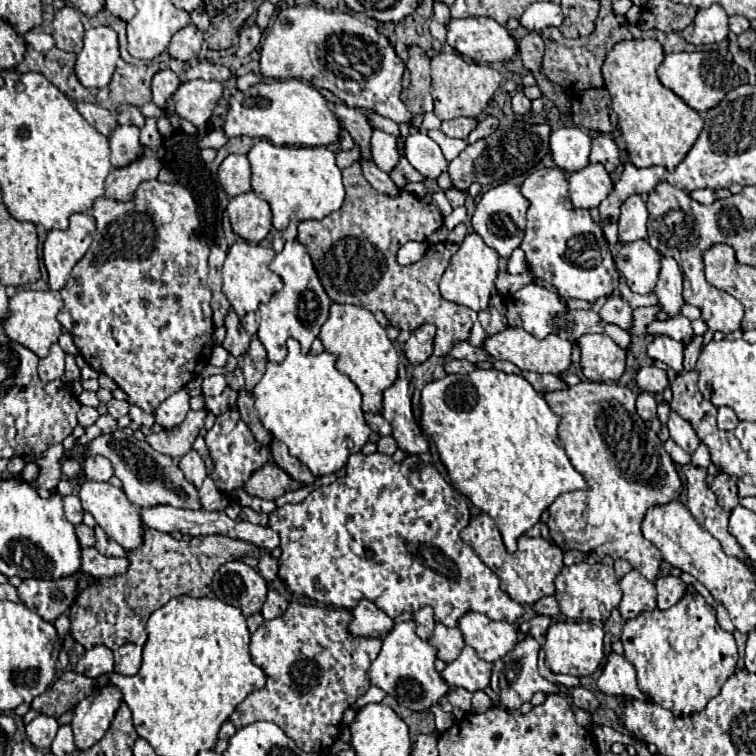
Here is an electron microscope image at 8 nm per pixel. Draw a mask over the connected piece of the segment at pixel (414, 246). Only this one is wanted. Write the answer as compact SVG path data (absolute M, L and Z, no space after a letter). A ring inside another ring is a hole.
M409 241L405 243L401 249L399 249L399 263L401 265L411 265L411 263L417 263L423 255L425 255L425 249L427 249L427 243L417 243L417 241Z

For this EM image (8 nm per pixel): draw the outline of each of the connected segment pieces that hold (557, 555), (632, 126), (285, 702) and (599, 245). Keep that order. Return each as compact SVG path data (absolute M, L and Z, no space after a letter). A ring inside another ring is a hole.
M477 515L471 519L471 523L461 531L461 539L475 549L475 553L481 557L481 561L501 579L503 591L521 605L533 605L541 597L553 595L555 585L553 579L563 569L563 553L557 545L543 537L519 537L519 549L511 555L505 551L505 545L501 541L499 529L495 527L493 519L489 515Z
M653 39L617 43L603 65L603 77L613 99L613 111L619 117L619 129L631 163L639 169L661 165L667 171L673 171L697 141L703 129L703 119L681 97L659 83L655 69L661 61L663 49Z
M293 601L293 603L289 603L289 607L287 607L287 611L285 611L283 615L279 615L279 617L275 617L275 619L271 619L271 621L265 621L265 623L251 635L251 657L253 657L253 663L259 665L259 667L267 673L267 685L265 685L261 691L253 691L243 703L239 703L237 709L233 711L233 715L229 717L229 721L235 723L237 729L241 729L241 727L245 727L245 725L251 725L251 723L255 723L255 721L271 721L271 723L279 725L279 727L285 731L285 735L291 737L291 739L297 743L299 749L303 749L303 751L307 751L307 753L325 753L325 751L337 741L337 737L339 737L339 725L341 725L343 713L345 713L349 707L353 707L355 701L371 687L367 671L369 671L371 661L373 661L373 659L379 655L379 651L381 651L381 639L379 639L379 637L357 637L357 635L351 635L351 631L349 631L351 619L353 619L353 615L351 615L349 609L325 607L325 605L311 605L311 603L305 605L305 603Z
M559 167L539 169L523 181L521 193L531 203L521 249L525 251L533 275L555 285L563 297L593 303L599 297L611 295L619 285L619 271L615 269L607 239L589 211L577 209L571 203L565 173Z

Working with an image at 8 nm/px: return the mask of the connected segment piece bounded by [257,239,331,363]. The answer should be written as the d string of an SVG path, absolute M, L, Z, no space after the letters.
M297 239L285 243L285 249L273 257L273 261L269 263L269 269L283 279L283 289L277 291L267 303L259 307L257 315L261 317L261 323L259 323L257 337L265 345L269 361L281 363L287 357L287 345L285 345L287 337L297 339L301 343L301 351L309 353L311 343L317 339L321 325L329 317L331 299L325 293L323 285L319 283L319 277L307 247L303 247Z

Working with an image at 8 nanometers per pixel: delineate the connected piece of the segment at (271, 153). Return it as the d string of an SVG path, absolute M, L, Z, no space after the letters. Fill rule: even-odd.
M259 141L247 153L251 163L251 187L271 205L273 227L285 229L291 217L299 221L323 219L341 209L345 189L341 183L341 169L335 165L335 153L323 145L319 147L277 147L269 141Z

